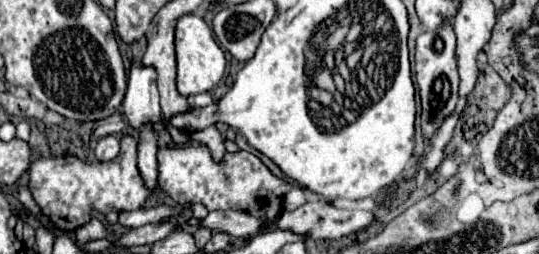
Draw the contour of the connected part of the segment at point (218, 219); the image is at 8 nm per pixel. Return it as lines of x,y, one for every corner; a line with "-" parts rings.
209,211
207,217
191,217
187,225
203,225
211,231
227,231
233,237
253,237
261,233
263,219
251,217
241,211

